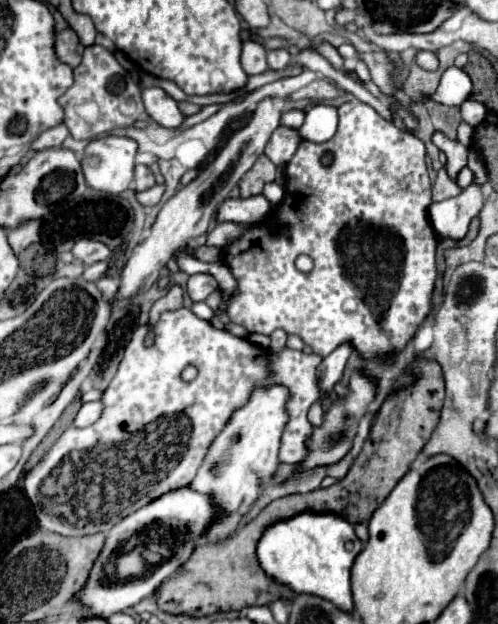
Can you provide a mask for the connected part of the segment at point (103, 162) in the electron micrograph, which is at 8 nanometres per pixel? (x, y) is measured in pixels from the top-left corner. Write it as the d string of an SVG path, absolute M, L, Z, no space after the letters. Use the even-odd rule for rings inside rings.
M102 136L92 140L82 158L86 184L100 192L120 194L132 186L136 142L122 136Z

